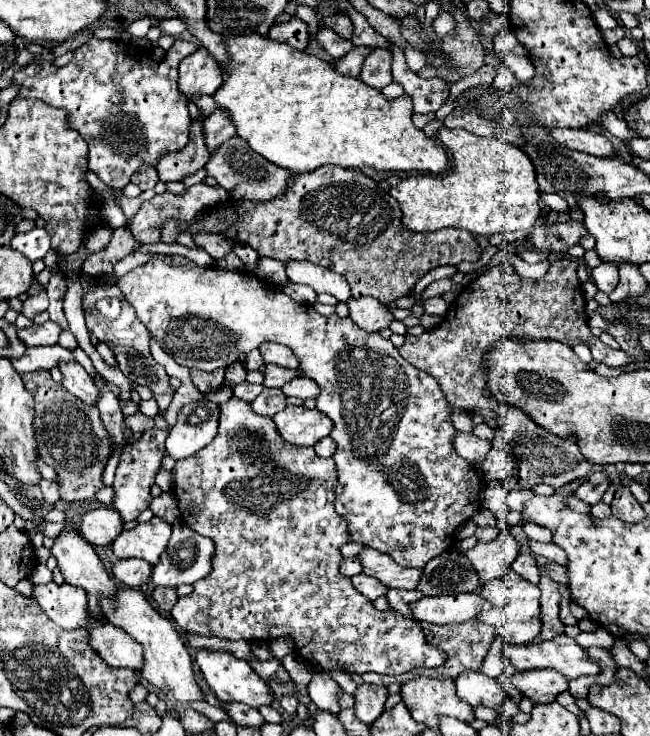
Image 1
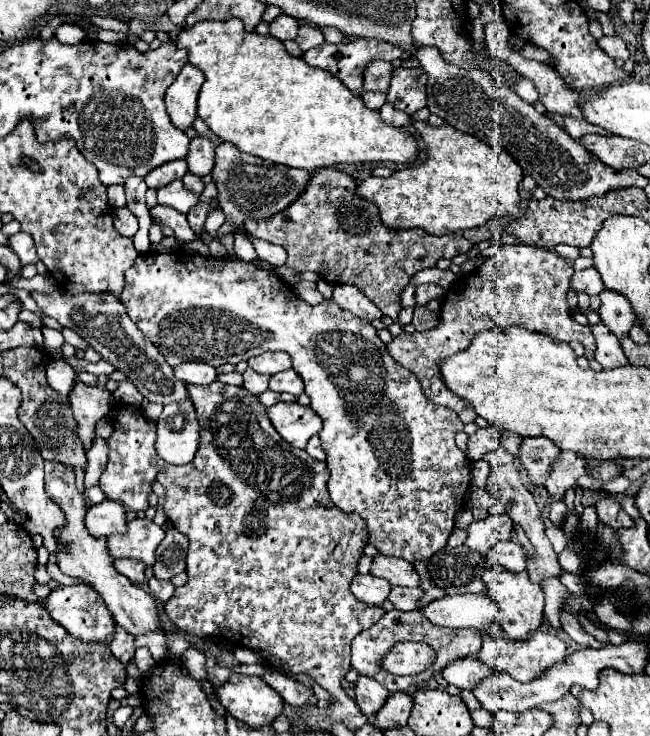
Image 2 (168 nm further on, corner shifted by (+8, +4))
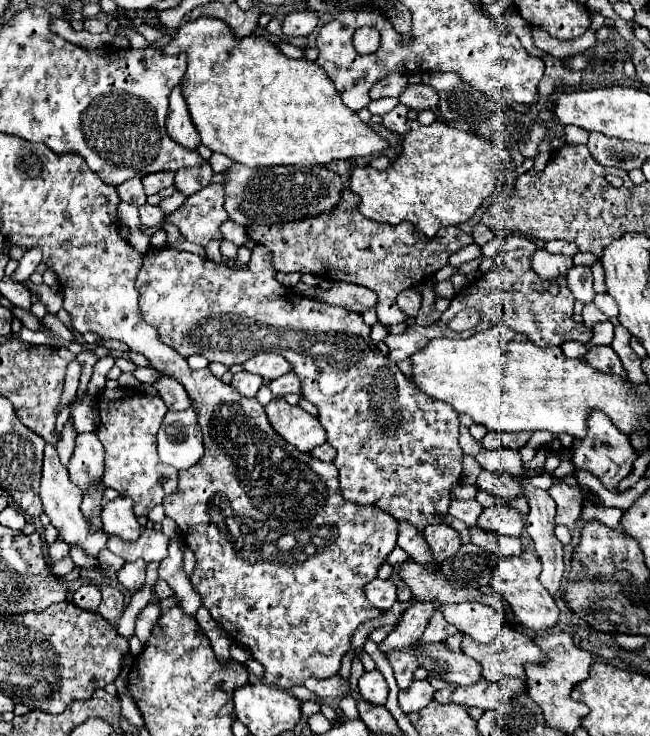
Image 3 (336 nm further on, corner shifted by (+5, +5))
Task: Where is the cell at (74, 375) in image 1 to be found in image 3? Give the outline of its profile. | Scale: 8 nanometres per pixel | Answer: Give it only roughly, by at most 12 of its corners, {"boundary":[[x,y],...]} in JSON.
{"boundary":[[79,434],[67,464],[71,482],[87,494],[103,484],[103,444]]}

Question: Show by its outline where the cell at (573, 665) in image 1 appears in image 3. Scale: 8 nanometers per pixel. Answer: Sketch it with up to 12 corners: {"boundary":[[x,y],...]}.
{"boundary":[[503,626],[491,644],[463,636],[461,650],[481,664],[481,676],[525,678],[543,652],[521,630]]}

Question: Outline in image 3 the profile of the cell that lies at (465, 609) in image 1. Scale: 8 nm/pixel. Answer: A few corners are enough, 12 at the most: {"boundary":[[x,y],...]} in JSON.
{"boundary":[[487,604],[443,606],[459,632],[483,644],[495,640],[503,616]]}

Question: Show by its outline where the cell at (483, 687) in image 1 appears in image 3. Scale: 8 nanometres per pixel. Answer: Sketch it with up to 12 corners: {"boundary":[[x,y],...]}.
{"boundary":[[443,642],[419,648],[419,666],[449,684],[481,680],[481,666]]}

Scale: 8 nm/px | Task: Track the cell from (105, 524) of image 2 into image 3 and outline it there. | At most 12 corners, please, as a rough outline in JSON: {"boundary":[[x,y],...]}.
{"boundary":[[127,496],[107,502],[101,520],[107,534],[135,542],[141,526]]}

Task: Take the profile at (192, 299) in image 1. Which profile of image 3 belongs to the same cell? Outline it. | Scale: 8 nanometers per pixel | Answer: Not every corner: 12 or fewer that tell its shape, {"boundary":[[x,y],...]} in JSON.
{"boundary":[[179,250],[135,288],[163,342],[281,354],[343,496],[423,532],[461,480],[459,420],[361,314]]}

